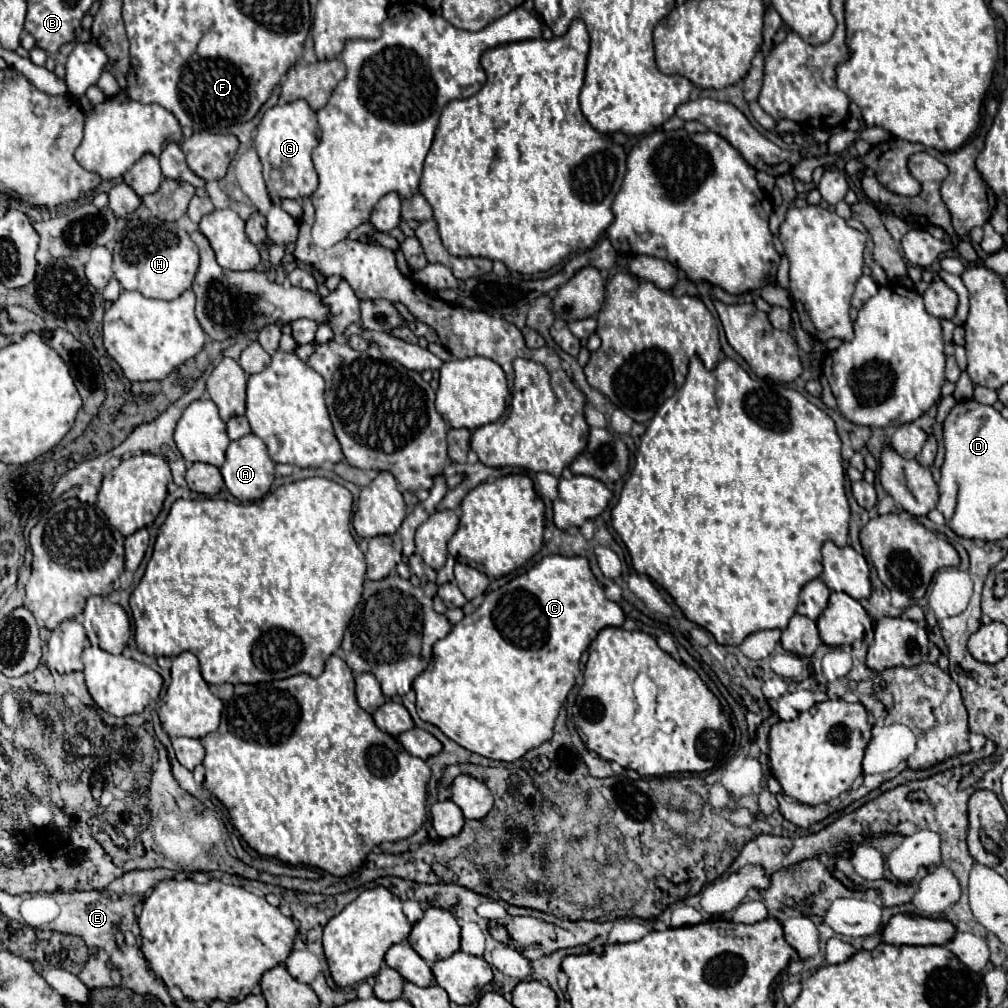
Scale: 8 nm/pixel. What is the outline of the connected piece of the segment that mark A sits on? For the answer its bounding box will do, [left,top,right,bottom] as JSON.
[221,434,275,502]

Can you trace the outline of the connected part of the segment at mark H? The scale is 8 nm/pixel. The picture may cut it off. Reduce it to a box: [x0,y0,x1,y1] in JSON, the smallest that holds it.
[113,218,199,300]

